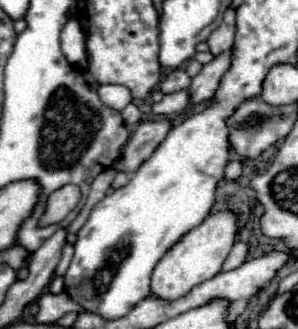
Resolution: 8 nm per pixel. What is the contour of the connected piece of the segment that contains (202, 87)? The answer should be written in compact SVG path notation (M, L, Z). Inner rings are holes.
M230 51L214 57L214 61L204 65L202 71L196 77L192 77L192 83L188 89L190 105L198 105L198 103L208 101L214 95L214 91L218 89L220 77L226 73L228 67L230 67Z

